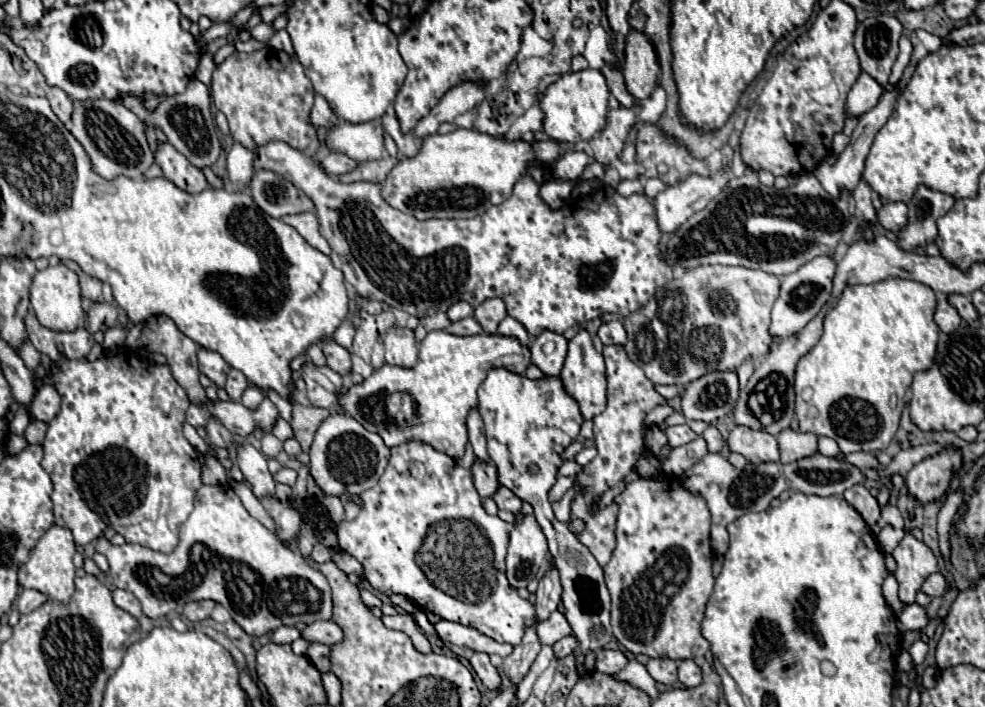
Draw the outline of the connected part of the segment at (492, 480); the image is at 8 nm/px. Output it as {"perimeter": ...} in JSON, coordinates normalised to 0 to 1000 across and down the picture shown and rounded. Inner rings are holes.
{"perimeter":[[[483,649],[477,661],[477,669],[481,675],[481,689],[489,703],[499,703],[502,692],[506,689],[506,672],[502,658],[497,658],[495,652],[487,652]]]}

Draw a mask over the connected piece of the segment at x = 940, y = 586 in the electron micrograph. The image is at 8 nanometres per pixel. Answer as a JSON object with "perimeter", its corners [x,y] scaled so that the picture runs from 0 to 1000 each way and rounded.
{"perimeter":[[[946,810],[940,822],[938,822],[938,827],[936,827],[936,839],[940,839],[940,842],[944,842],[944,844],[956,844],[958,839],[960,839],[960,833],[962,833],[962,825],[960,825],[960,819],[956,816],[956,810]]]}

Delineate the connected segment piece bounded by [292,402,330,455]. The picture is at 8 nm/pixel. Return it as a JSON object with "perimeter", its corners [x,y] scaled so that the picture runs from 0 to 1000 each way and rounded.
{"perimeter":[[[305,570],[296,571],[296,607],[301,615],[301,624],[307,629],[307,638],[313,644],[317,621],[325,598],[333,590],[335,584],[331,579]]]}

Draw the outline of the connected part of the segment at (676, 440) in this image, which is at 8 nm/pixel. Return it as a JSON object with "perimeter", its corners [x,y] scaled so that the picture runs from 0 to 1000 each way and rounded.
{"perimeter":[[[694,598],[694,601],[682,601],[682,604],[676,604],[674,607],[674,615],[678,618],[678,629],[680,632],[690,632],[690,629],[696,629],[701,624],[705,624],[709,615]]]}

